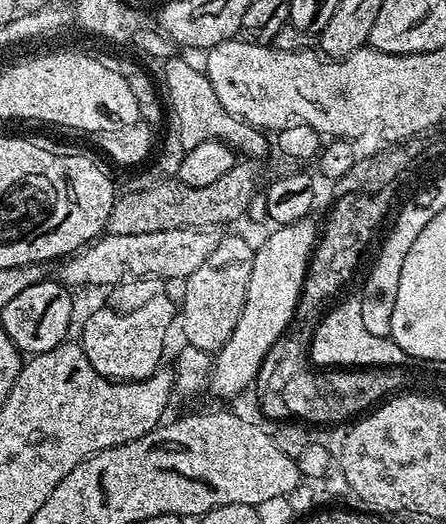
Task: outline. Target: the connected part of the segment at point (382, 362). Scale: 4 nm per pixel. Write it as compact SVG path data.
M358 303L336 305L322 318L320 335L311 339L310 359L315 366L364 369L378 366L406 367L411 364L412 359L406 354L404 347L400 347L400 343L394 341L393 337L372 335L367 330Z

